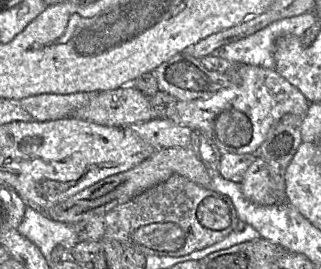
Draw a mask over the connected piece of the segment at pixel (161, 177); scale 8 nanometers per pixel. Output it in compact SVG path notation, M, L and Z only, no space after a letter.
M190 147L157 149L150 157L133 168L106 177L65 201L48 208L44 211L44 214L55 221L75 224L93 215L104 215L114 207L131 200L143 191L167 180L172 175L184 176L203 187L209 188L212 173L208 171Z

